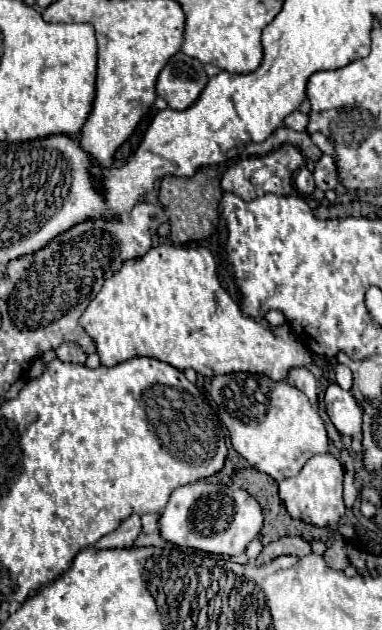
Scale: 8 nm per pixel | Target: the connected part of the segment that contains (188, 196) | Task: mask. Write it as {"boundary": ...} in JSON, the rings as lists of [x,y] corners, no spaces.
{"boundary":[[[203,167],[191,179],[173,177],[173,175],[167,175],[161,179],[159,203],[165,215],[169,217],[173,243],[183,245],[189,241],[201,241],[201,239],[207,239],[215,231],[215,225],[219,223],[219,203],[223,195],[219,187],[219,179],[221,177],[219,177],[217,167]]]}

